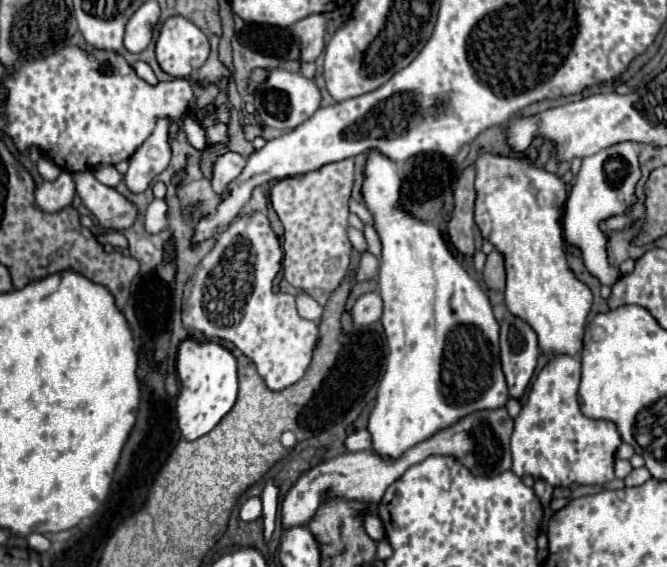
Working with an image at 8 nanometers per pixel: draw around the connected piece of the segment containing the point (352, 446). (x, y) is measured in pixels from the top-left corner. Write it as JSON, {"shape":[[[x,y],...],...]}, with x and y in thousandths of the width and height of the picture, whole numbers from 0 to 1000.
{"shape":[[[534,758],[531,765],[525,765],[516,776],[516,790],[519,797],[540,797],[540,794],[552,794],[558,787],[558,772],[552,765],[552,758]]]}

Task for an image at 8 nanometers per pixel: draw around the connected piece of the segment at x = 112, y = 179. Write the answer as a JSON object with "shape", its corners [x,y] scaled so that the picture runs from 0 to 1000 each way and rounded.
{"shape":[[[144,293],[144,296],[138,300],[138,307],[141,307],[153,325],[168,328],[168,332],[183,317],[183,307],[180,307],[171,293]]]}

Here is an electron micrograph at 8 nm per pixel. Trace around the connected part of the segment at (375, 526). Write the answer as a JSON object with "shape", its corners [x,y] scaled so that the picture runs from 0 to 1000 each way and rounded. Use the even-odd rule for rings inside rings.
{"shape":[[[546,899],[546,935],[549,935],[549,942],[552,942],[561,956],[576,952],[576,931],[573,931],[570,914],[567,914],[564,907],[552,903],[552,899]]]}

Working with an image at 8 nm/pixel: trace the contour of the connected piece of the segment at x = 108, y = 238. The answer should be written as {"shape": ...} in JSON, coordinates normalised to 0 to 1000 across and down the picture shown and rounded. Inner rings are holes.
{"shape":[[[162,409],[156,416],[147,416],[147,423],[153,430],[168,430],[171,437],[189,437],[192,434],[192,423],[189,423],[189,416],[183,409]]]}

